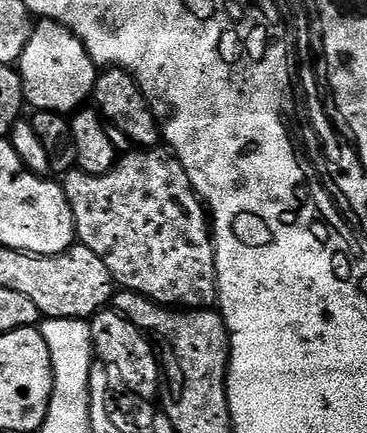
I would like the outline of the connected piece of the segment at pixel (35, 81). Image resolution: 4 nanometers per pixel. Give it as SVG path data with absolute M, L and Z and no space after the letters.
M39 19L31 27L30 37L22 51L22 57L16 61L16 71L22 77L22 91L27 105L31 109L43 112L73 113L83 107L91 99L94 91L94 83L98 80L99 69L94 60L88 54L86 47L63 24L57 24L54 20Z

